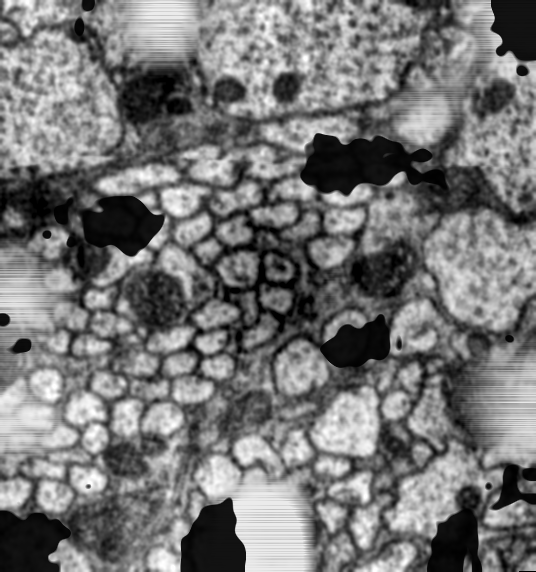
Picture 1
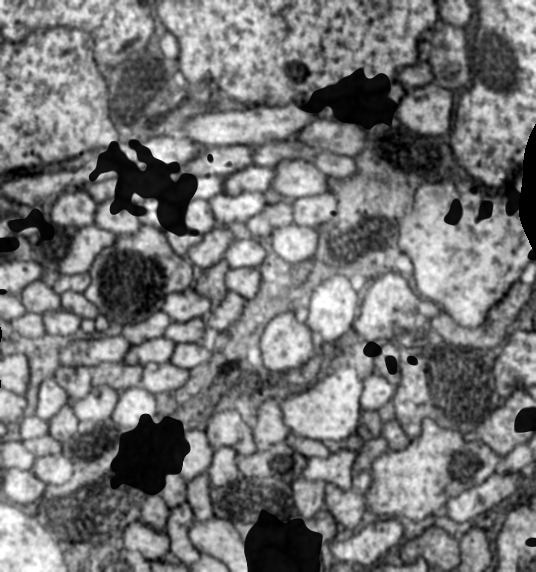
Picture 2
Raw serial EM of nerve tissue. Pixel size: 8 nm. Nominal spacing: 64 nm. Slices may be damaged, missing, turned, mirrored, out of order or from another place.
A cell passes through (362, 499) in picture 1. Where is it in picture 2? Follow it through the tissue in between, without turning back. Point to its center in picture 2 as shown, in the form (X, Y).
(338, 468)

